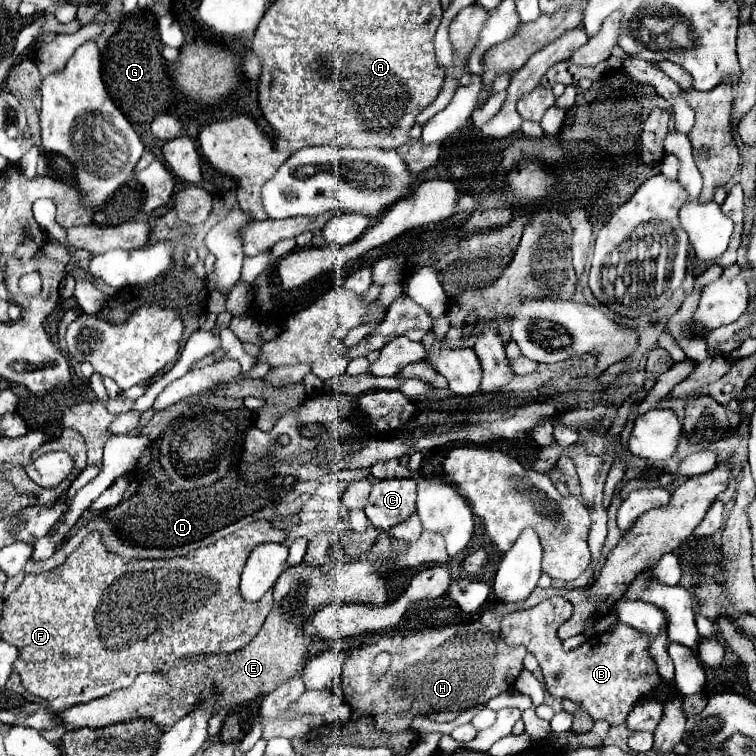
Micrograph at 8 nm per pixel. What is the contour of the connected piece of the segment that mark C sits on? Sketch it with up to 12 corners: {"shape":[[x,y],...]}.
{"shape":[[374,479],[364,513],[390,529],[416,511],[416,479]]}

